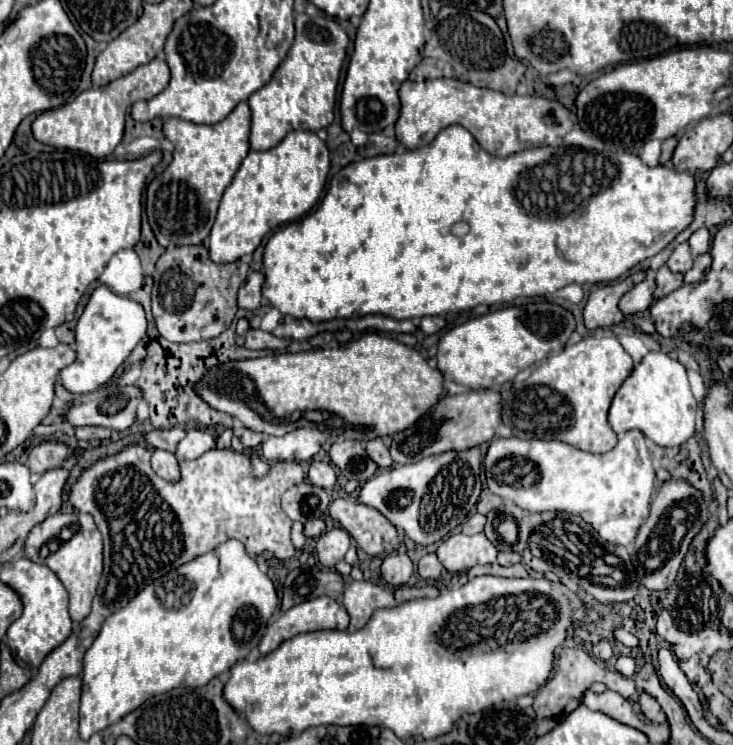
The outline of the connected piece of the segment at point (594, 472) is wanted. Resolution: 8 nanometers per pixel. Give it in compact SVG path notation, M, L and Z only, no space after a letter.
M626 431L620 435L616 447L608 453L592 455L582 449L576 449L568 443L562 441L542 441L542 439L518 439L518 437L508 437L508 439L492 439L486 459L486 483L494 495L500 495L504 499L512 499L518 507L534 513L542 511L562 511L570 515L582 517L586 523L590 523L598 535L612 543L612 545L632 545L640 525L646 521L646 515L650 511L650 499L654 493L654 481L656 481L656 471L652 465L652 455L646 447L646 439L640 431Z

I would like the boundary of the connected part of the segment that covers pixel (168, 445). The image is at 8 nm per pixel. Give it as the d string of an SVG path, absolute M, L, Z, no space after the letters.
M172 427L172 429L158 429L150 431L146 435L146 443L152 445L154 449L166 449L166 451L176 451L176 445L184 439L186 431L182 427Z

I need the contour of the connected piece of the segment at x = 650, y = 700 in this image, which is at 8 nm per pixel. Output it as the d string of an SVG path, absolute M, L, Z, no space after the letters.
M644 691L638 695L638 703L640 703L640 707L642 707L642 713L650 719L650 721L654 721L654 723L664 723L666 721L666 715L664 715L664 711L662 711L662 707L658 707L658 701L654 699L654 697L650 697L650 695L646 695Z

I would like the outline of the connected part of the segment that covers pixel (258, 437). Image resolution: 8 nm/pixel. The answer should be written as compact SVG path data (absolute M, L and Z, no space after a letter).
M244 425L234 427L234 433L240 437L240 441L244 443L244 447L246 447L246 449L258 449L258 447L260 447L260 443L264 441L264 435L262 435L262 433L250 431L250 429L246 429Z

